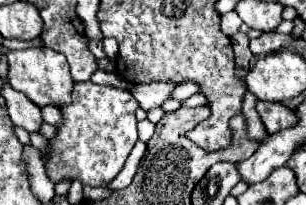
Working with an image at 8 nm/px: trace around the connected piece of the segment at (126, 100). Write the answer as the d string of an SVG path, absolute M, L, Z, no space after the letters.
M91 80L75 82L73 104L61 108L65 124L57 128L57 136L49 140L51 152L47 156L47 174L53 182L79 178L87 186L105 186L119 174L133 144L137 142L135 98L129 90L115 86L99 86Z

